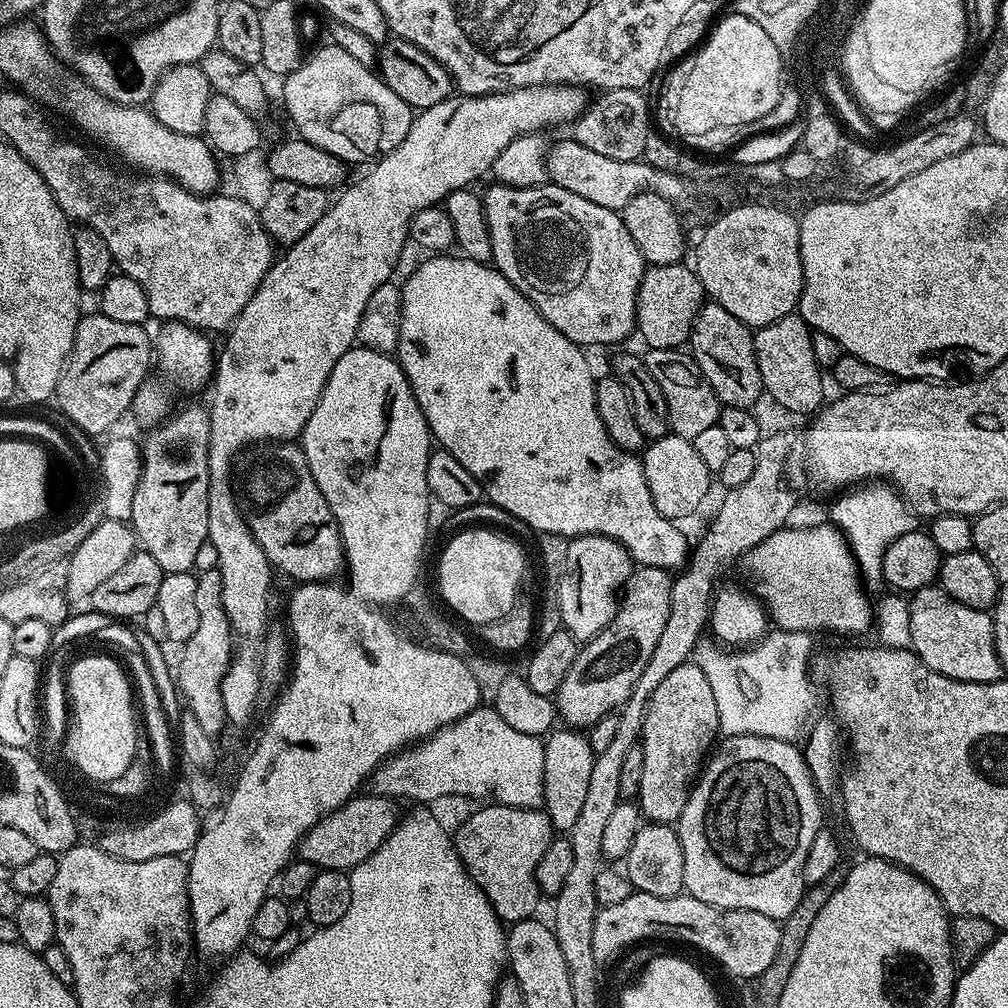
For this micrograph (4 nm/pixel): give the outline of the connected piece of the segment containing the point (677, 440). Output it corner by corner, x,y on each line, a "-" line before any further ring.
671,434
653,440
643,449
642,463
646,486
650,486
650,498
654,506
658,506
658,514
673,522
681,522
699,510
700,503
708,496
710,473
698,450
694,450
692,441

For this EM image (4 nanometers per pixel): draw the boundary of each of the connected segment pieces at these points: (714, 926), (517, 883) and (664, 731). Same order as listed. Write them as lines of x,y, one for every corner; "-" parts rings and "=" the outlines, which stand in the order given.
633,891
626,902
597,911
594,918
594,958
597,964
607,966
623,948
639,940
661,936
664,940
693,944
698,951
713,956
730,975
737,976
737,981
743,982
762,974
762,970
774,962
780,930
777,920
766,918
766,914
758,914
754,910
715,908
687,894
658,898
654,894
=
495,802
485,803
477,812
472,812
454,832
454,841
458,858
461,859
470,878
481,887
490,902
490,906
509,925
519,920
531,920
537,915
536,907
542,901
540,887
536,885
536,871
546,846
554,839
552,820
540,808
515,808
=
695,662
678,666
678,670
669,674
658,685
658,690
654,690
654,694
650,696
640,731
642,782
638,803
645,817
651,818
657,824
675,825
679,821
680,809
686,806
688,793
701,773
706,757
717,743
716,736
720,735
718,705
714,702
714,694
710,690
710,681
707,680
706,674
702,674

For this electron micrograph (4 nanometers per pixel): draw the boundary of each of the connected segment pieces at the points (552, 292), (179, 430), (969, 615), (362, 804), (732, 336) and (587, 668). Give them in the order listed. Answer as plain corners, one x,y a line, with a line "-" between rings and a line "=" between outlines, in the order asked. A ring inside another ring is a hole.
551,182
539,184
536,188
511,188
498,183
493,183
491,187
483,189
482,192
484,217
486,218
486,226
490,230
491,263
537,308
542,314
542,318
546,318
546,322
550,322
550,326
554,326
554,330
562,330
562,334
566,334
566,338
570,338
575,344
581,346
620,344
628,335
633,335
636,332
638,286
642,282
642,274
646,265
638,246
634,246
634,238
630,238
630,230
626,230
623,215
606,206
598,206
594,202
589,202
586,198
581,198
579,194
570,194
570,190
562,190
562,186
=
202,403
188,404
181,412
173,411
170,418
155,425
152,432
140,444
140,477
134,490
131,526
139,547
162,566
165,574
170,572
191,572
194,558
202,542
208,540
208,439
210,418
207,407
=
939,586
919,588
911,593
910,606
910,648
930,670
958,682
994,682
1001,679
1000,659
994,646
992,612
974,610
962,606
946,590
=
357,794
329,816
323,816
316,825
300,839
299,859
310,862
318,870
333,868
339,872
351,870
366,861
370,855
395,830
402,813
399,812
397,801
391,796
374,796
=
706,302
692,323
690,355
698,370
710,382
721,405
730,408
751,409
752,403
764,392
764,383
758,374
758,362
752,337
753,329
738,322
730,310
715,302
=
637,567
618,597
614,618
592,640
577,651
574,666
562,678
554,703
561,721
568,726
591,726
624,707
630,698
658,637
670,618
670,590
674,576
666,568

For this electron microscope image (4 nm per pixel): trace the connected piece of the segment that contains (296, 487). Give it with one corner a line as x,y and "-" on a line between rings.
261,442
243,449
234,461
230,479
240,517
250,528
250,534
254,534
258,546
262,546
262,554
266,554
277,573
285,572
296,580
323,582
336,578
339,572
341,575
346,561
344,543
340,541
340,527
336,525
326,498
322,498
322,490
318,490
318,482
314,482
314,474
310,474
306,454
299,443

